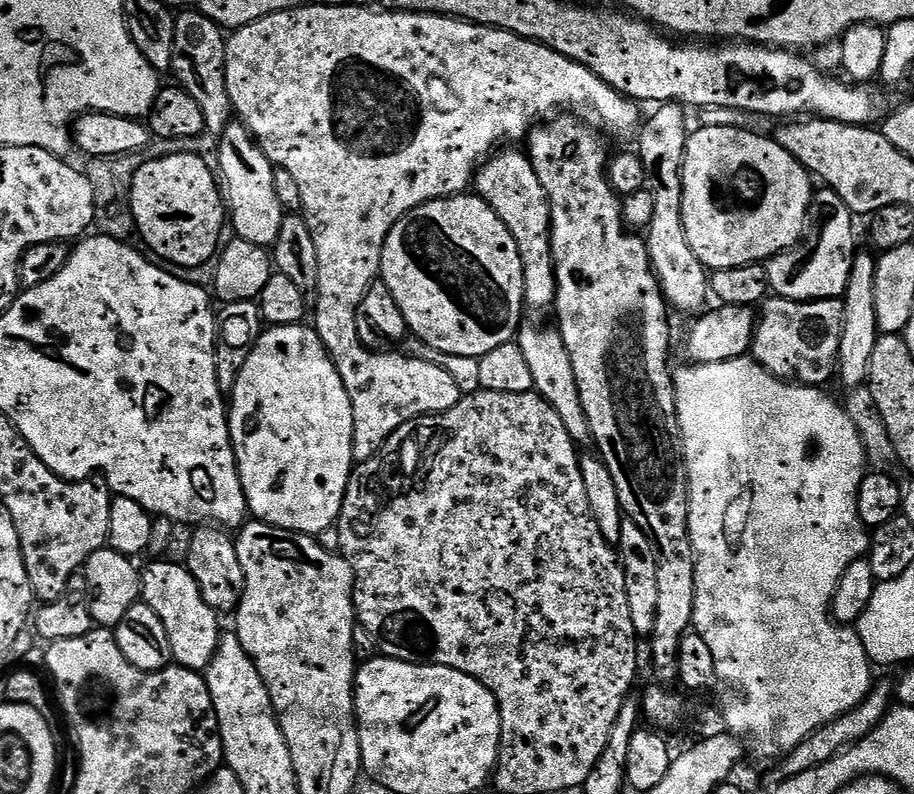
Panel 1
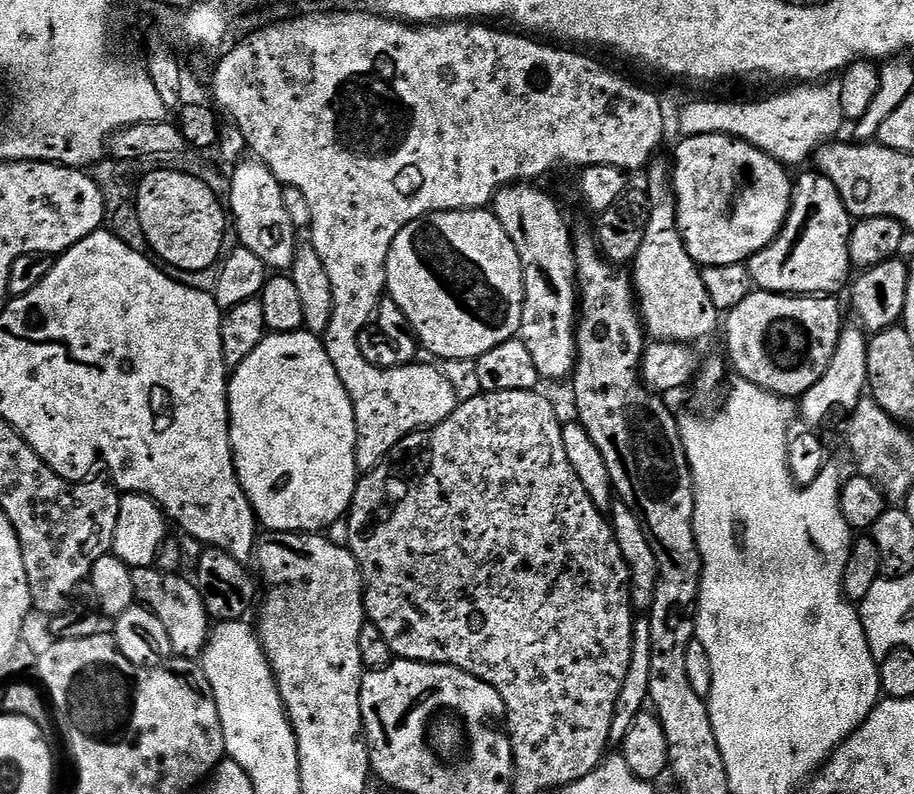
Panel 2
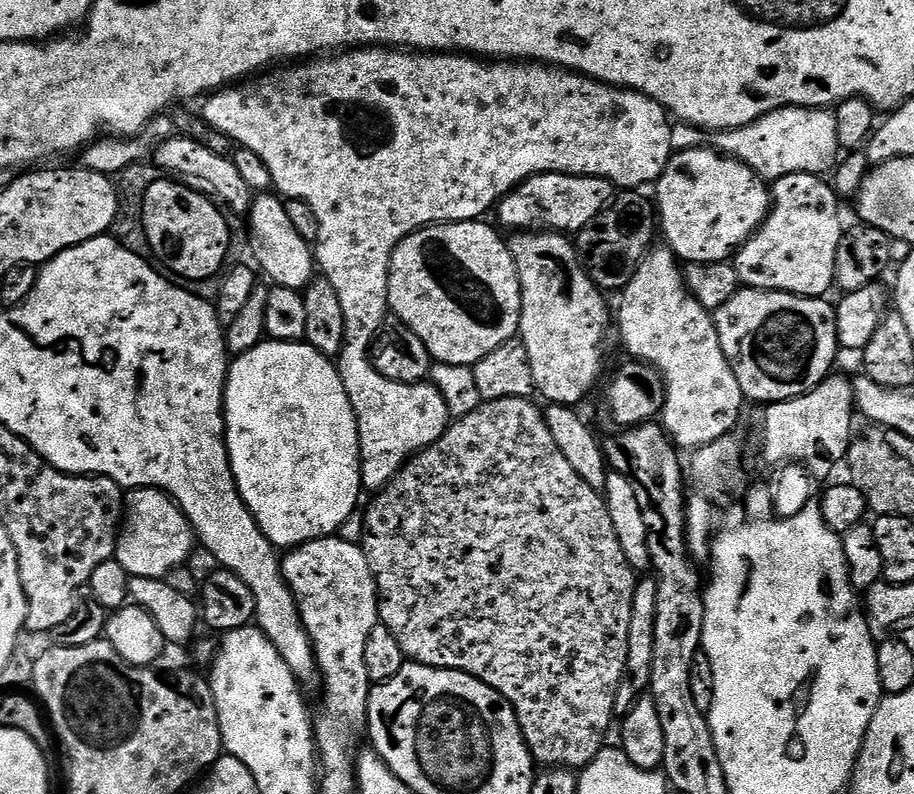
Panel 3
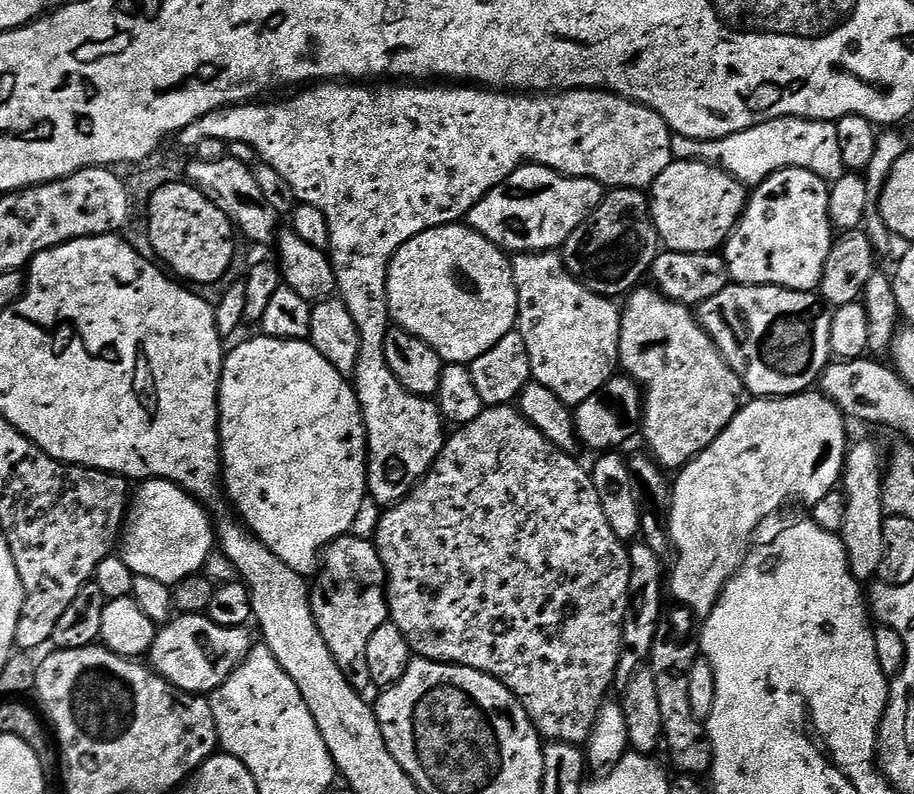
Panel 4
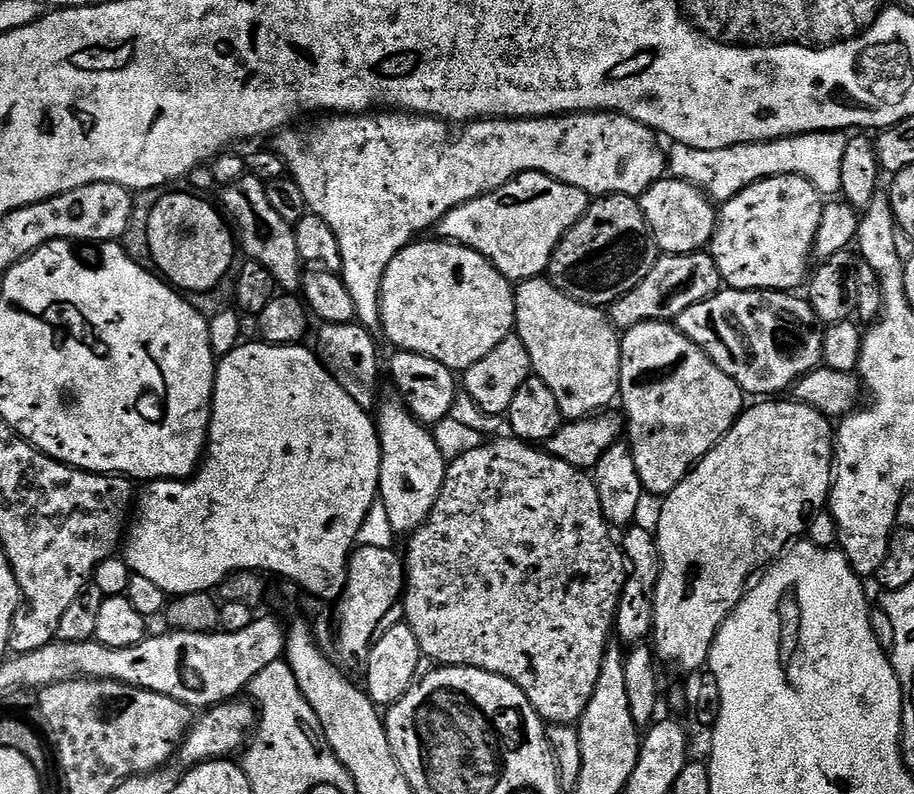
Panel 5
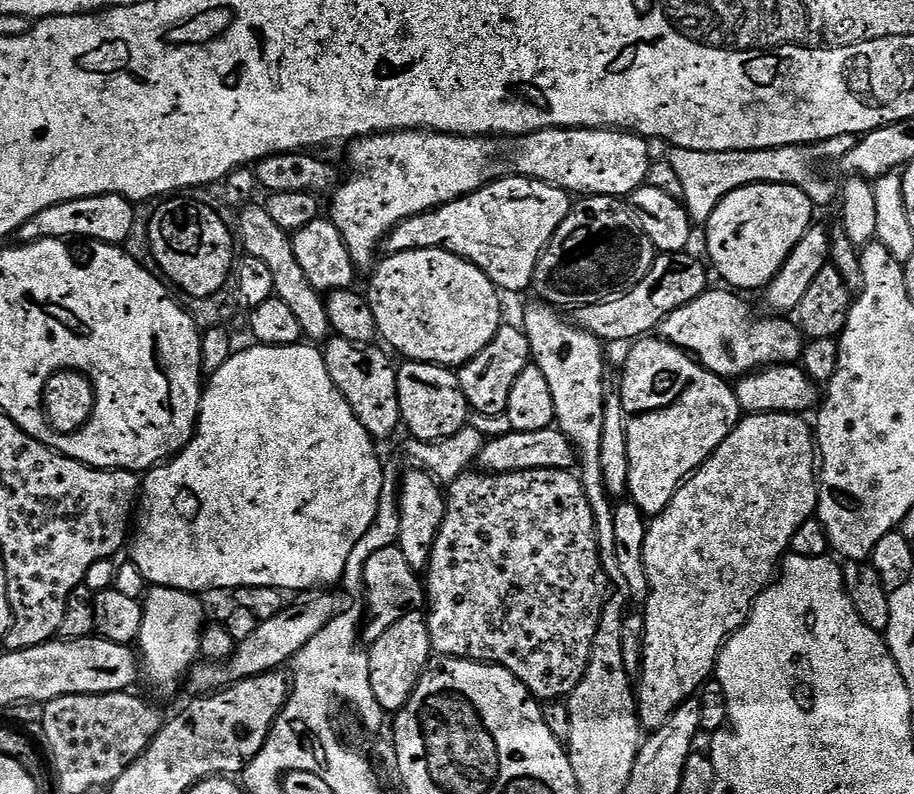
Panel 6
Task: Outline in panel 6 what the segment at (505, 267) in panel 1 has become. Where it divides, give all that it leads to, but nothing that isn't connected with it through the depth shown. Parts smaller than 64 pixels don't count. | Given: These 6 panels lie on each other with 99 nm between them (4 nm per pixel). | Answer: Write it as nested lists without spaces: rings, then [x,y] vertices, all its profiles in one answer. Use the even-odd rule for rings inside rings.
[[[437,248],[410,250],[393,256],[385,255],[375,265],[372,274],[372,281],[369,282],[368,288],[366,287],[366,295],[370,310],[374,310],[379,339],[384,339],[383,343],[393,353],[401,352],[405,361],[417,360],[423,364],[442,364],[446,368],[455,369],[467,364],[482,350],[486,350],[494,334],[498,334],[502,323],[501,293],[496,284],[490,282],[490,278],[486,278],[486,274],[469,260],[463,260],[460,256]]]

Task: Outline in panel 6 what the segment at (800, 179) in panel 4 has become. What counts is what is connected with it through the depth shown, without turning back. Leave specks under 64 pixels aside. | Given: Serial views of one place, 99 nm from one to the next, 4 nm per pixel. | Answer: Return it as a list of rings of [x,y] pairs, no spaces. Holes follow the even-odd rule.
[[[751,184],[742,186],[710,214],[704,240],[708,243],[709,265],[725,280],[727,287],[741,293],[755,288],[767,289],[768,284],[782,270],[782,262],[790,258],[790,250],[798,246],[802,234],[814,223],[814,205],[798,186],[789,184]]]

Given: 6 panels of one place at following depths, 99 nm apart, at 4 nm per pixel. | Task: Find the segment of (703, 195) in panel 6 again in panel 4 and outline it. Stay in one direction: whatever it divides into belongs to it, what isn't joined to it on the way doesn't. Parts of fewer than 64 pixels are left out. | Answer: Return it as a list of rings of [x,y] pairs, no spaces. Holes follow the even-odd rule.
[[[771,120],[750,130],[730,134],[721,140],[695,140],[673,135],[672,154],[678,160],[697,160],[729,172],[739,184],[755,186],[775,172],[787,168],[810,170],[829,182],[846,173],[842,162],[842,146],[838,146],[838,130],[827,120]]]

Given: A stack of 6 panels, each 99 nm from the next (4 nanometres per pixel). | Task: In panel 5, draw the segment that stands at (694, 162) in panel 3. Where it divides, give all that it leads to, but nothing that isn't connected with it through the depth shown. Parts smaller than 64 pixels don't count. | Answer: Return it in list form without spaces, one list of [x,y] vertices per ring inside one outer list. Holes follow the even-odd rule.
[[[662,178],[651,184],[638,199],[648,228],[656,240],[656,247],[661,253],[670,256],[690,254],[707,249],[711,245],[712,235],[716,232],[718,212],[713,201],[690,182]]]

